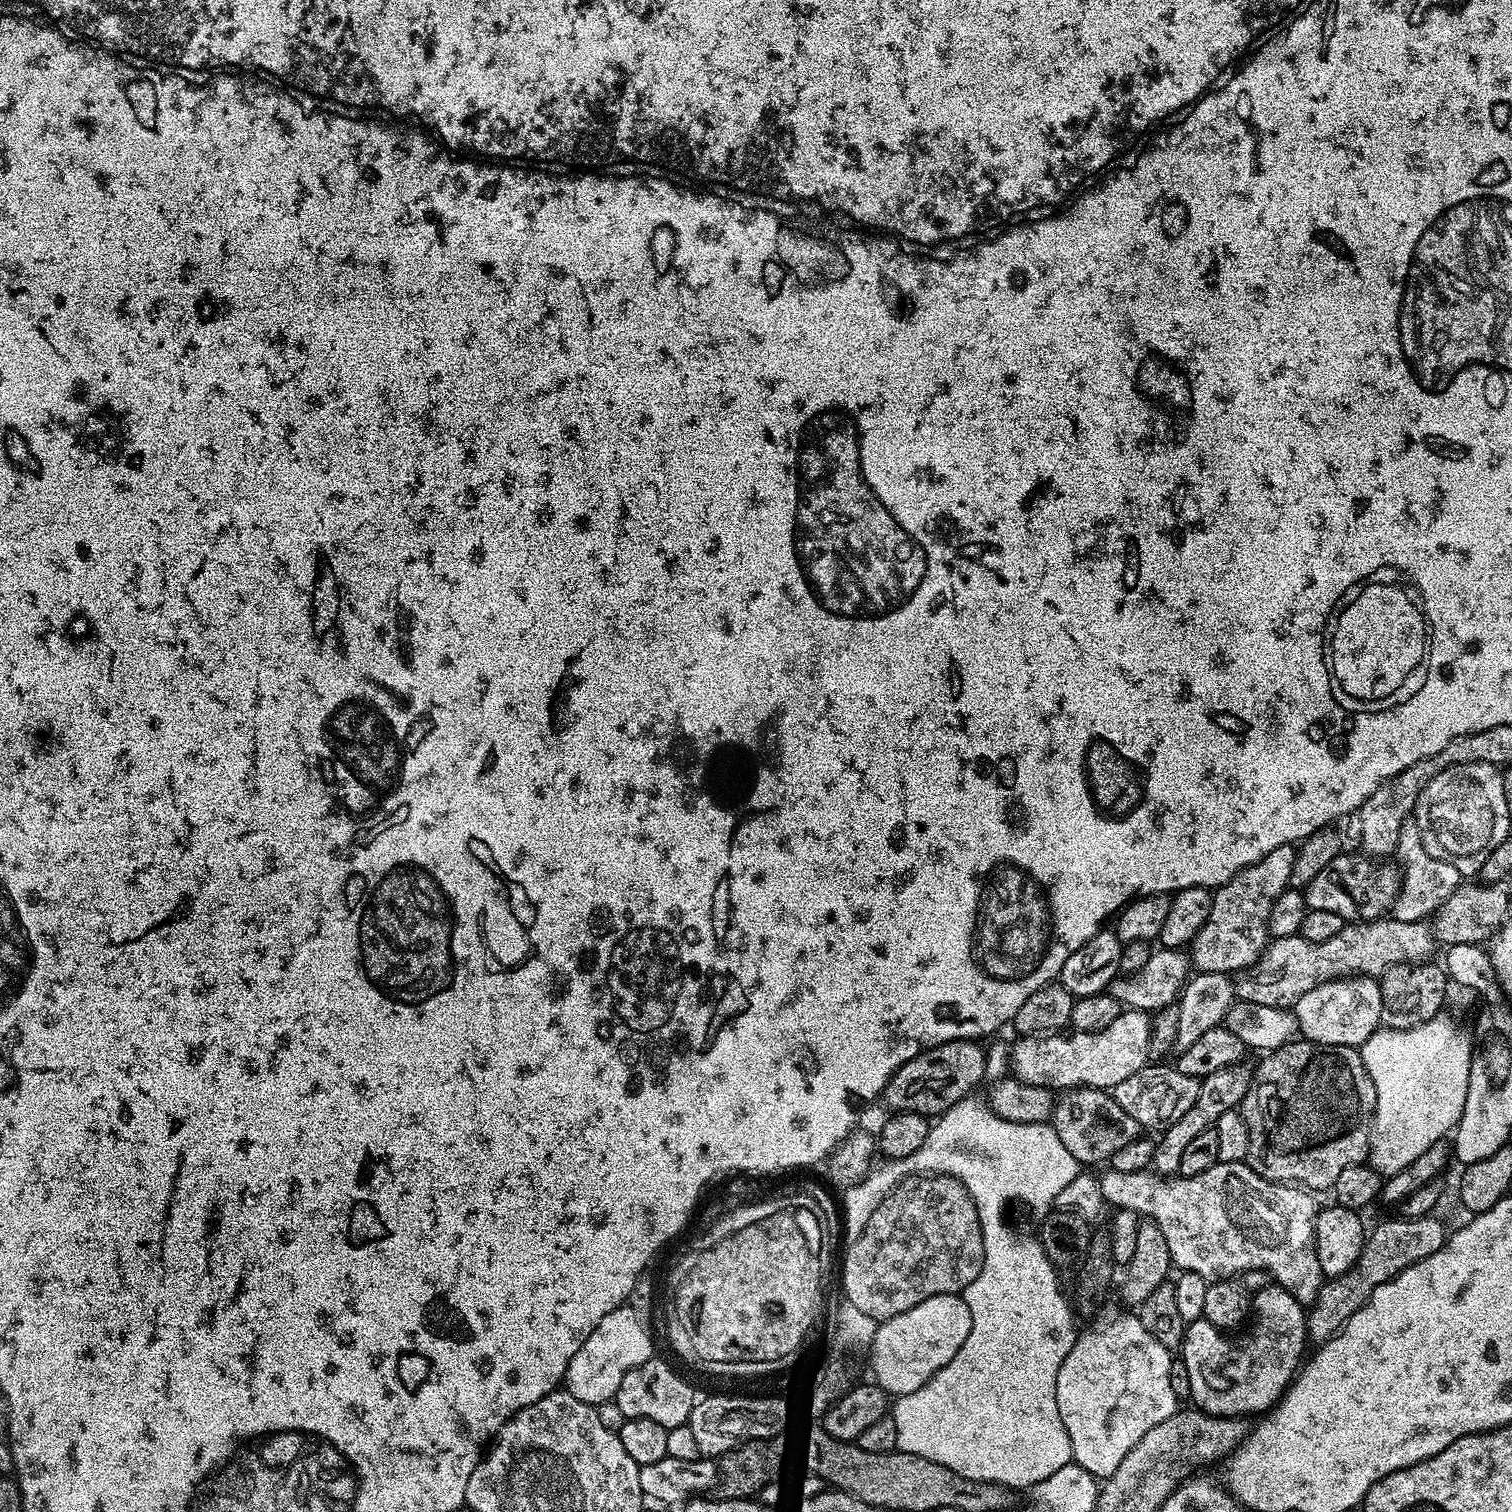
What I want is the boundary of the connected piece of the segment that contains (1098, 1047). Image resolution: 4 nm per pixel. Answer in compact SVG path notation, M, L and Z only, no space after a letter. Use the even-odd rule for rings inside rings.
M1125 1010L1115 1022L1110 1022L1106 1030L1097 1032L1069 1031L1069 1036L1063 1031L1055 1031L1051 1034L1021 1035L1016 1045L1010 1048L1011 1075L1022 1083L1030 1086L1046 1087L1051 1090L1071 1090L1078 1087L1102 1088L1113 1090L1120 1082L1125 1081L1130 1074L1149 1063L1148 1047L1152 1044L1152 1024L1149 1013Z

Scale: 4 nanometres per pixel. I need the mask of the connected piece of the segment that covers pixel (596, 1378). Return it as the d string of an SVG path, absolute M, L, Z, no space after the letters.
M621 1306L606 1314L606 1318L595 1326L590 1338L582 1342L578 1354L568 1360L562 1372L562 1384L574 1398L593 1406L615 1401L618 1386L629 1370L653 1359L652 1340L643 1322L628 1307Z

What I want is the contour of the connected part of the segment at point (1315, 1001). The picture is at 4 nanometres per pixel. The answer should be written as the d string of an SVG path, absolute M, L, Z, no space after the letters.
M1353 974L1330 980L1307 991L1292 1007L1299 1033L1322 1045L1346 1045L1358 1048L1381 1027L1384 1003L1375 977Z

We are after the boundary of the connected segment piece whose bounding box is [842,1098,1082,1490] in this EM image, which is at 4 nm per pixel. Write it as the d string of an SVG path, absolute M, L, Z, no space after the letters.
M972 1098L958 1101L954 1106L950 1106L950 1110L940 1113L935 1123L929 1127L926 1142L922 1142L922 1146L917 1152L910 1154L910 1158L888 1160L884 1162L880 1169L877 1167L874 1171L871 1171L859 1184L845 1187L842 1192L844 1194L842 1216L845 1221L848 1219L852 1223L853 1233L863 1232L870 1214L874 1214L874 1210L878 1210L878 1206L882 1206L882 1202L892 1193L893 1188L900 1181L905 1180L907 1176L914 1176L917 1173L955 1176L956 1179L964 1183L980 1214L980 1225L984 1234L984 1261L978 1278L974 1278L974 1282L970 1282L970 1286L966 1286L962 1293L964 1301L970 1306L972 1329L970 1330L970 1338L966 1338L962 1350L958 1350L958 1354L954 1354L954 1358L948 1363L948 1380L944 1380L944 1436L920 1436L920 1452L924 1452L922 1458L930 1458L934 1462L962 1474L964 1478L1007 1484L1014 1490L1028 1487L1028 1489L1031 1489L1033 1486L1042 1483L1046 1478L1050 1478L1050 1474L1062 1470L1062 1466L1073 1463L1070 1434L1066 1434L1066 1426L1062 1424L1062 1414L1058 1412L1056 1383L1058 1382L1058 1370L1062 1366L1062 1362L1066 1362L1066 1354L1070 1354L1070 1350L1076 1341L1078 1327L1076 1328L1076 1320L1072 1317L1072 1308L1068 1305L1063 1290L1060 1289L1060 1280L1056 1277L1057 1265L1044 1252L1044 1247L1039 1239L1033 1238L1031 1240L1030 1237L1015 1232L1004 1221L1004 1207L1011 1200L1025 1200L1026 1203L1037 1204L1040 1208L1046 1207L1047 1204L1055 1205L1062 1190L1069 1186L1070 1182L1082 1172L1082 1165L1074 1158L1074 1154L1070 1154L1070 1150L1066 1150L1066 1146L1062 1146L1062 1138L1058 1138L1058 1134L1052 1128L1051 1123L1019 1124L1018 1122L1004 1121L1003 1118L996 1116L988 1106L981 1104L975 1104Z

